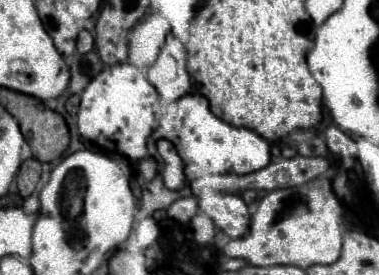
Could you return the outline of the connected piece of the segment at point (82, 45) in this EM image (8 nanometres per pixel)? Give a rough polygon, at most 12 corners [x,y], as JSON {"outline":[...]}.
{"outline":[[81,31],[77,37],[77,51],[89,53],[93,49],[93,35]]}

